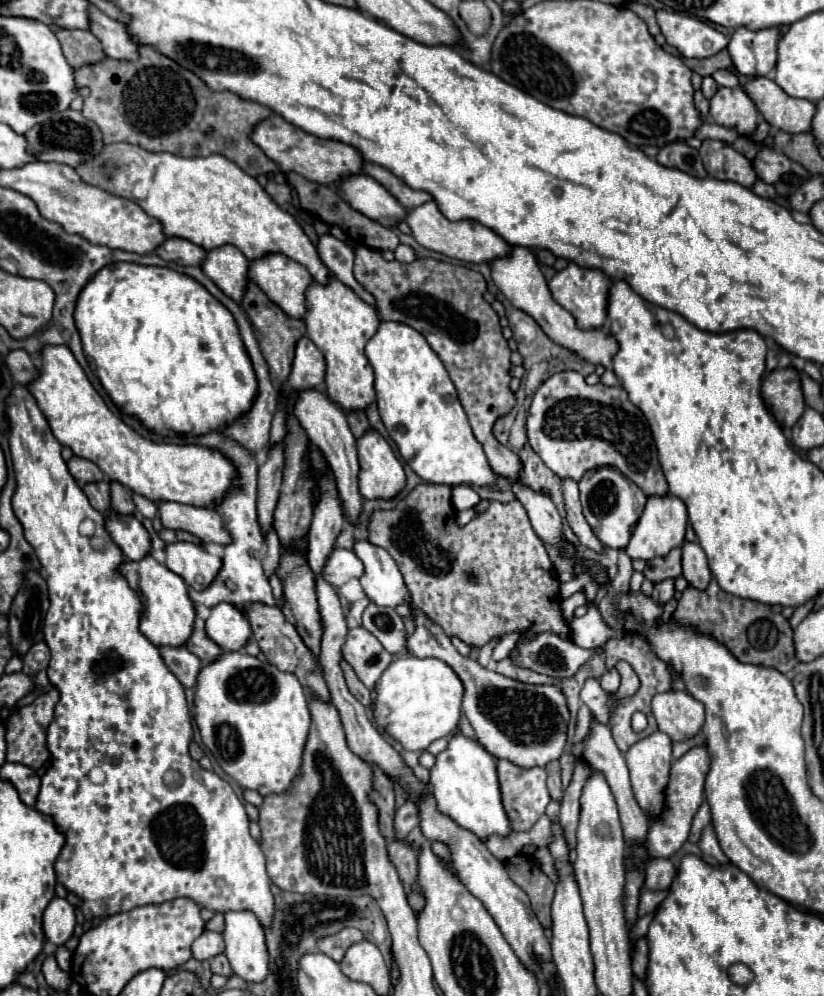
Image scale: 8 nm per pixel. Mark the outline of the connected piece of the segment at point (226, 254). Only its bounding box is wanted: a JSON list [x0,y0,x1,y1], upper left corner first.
[201,244,249,302]

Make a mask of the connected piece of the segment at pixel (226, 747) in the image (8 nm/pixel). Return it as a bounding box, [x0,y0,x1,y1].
[195,652,311,796]

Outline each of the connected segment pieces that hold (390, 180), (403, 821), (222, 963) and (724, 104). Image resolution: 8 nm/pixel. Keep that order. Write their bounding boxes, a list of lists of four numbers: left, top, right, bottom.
[[361,162,431,208],[393,802,421,840],[211,954,233,976],[711,88,759,136]]

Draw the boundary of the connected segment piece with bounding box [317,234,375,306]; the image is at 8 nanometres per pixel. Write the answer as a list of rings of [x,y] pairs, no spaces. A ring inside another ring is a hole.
[[[325,234],[319,238],[319,244],[317,244],[317,252],[319,252],[319,258],[323,260],[323,264],[347,286],[351,286],[367,304],[373,304],[375,306],[375,298],[353,278],[353,250],[333,238],[331,234]]]

